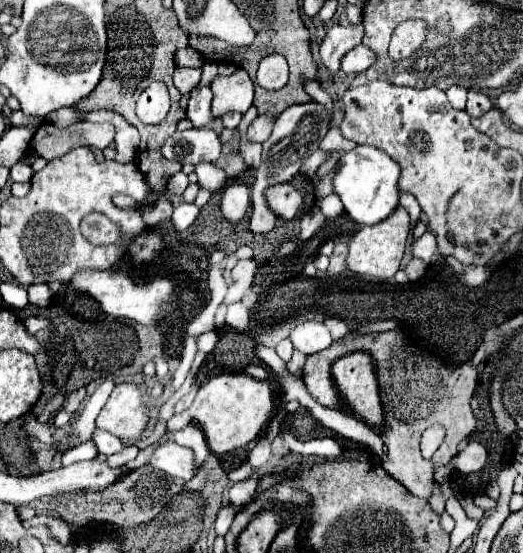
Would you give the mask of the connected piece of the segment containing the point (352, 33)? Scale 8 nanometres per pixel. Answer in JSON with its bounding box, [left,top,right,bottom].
[319,26,363,72]

